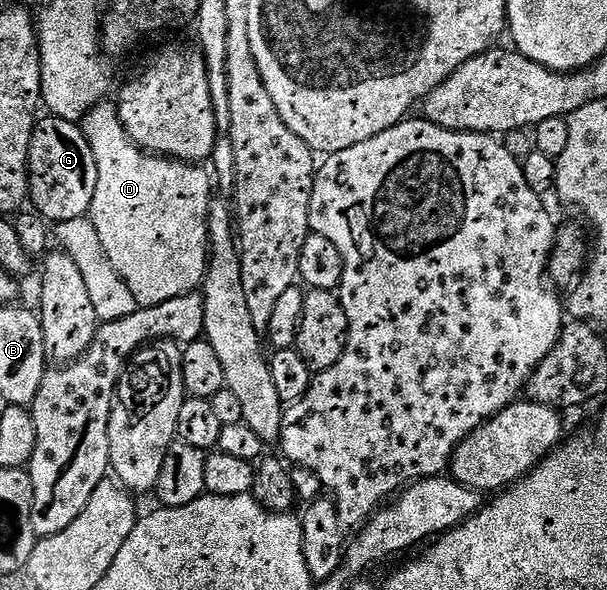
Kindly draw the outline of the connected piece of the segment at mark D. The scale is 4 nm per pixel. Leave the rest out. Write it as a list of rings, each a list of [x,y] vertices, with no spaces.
[[[104,100],[93,106],[79,125],[87,144],[91,144],[99,172],[88,217],[99,232],[111,267],[130,288],[138,307],[167,304],[167,300],[194,293],[204,283],[205,267],[209,264],[209,205],[215,201],[215,182],[210,171],[205,171],[204,165],[162,158],[136,146],[123,128],[123,120],[112,101]]]

